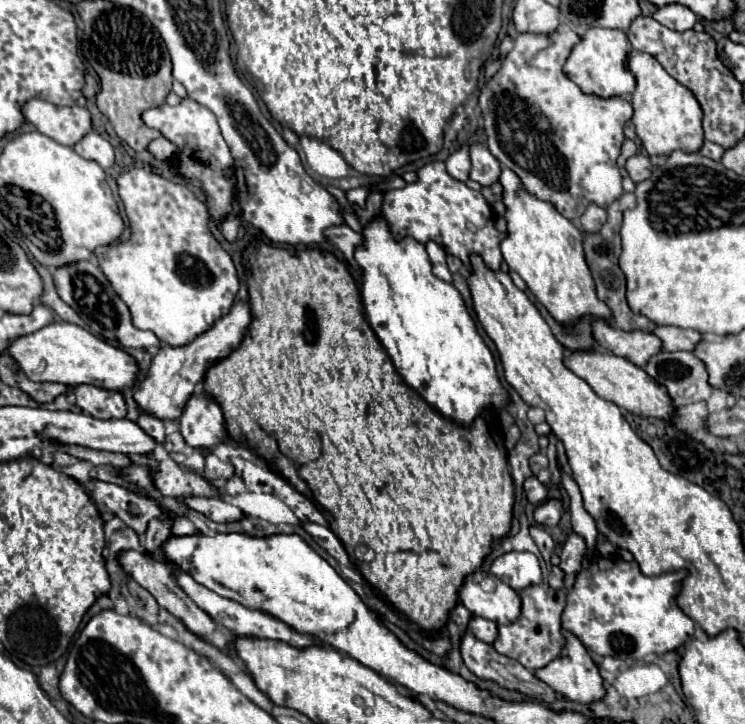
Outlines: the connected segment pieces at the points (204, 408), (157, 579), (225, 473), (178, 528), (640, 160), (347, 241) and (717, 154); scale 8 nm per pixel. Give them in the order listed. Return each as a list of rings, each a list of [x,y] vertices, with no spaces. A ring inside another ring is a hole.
[[[206,392],[192,394],[180,418],[180,432],[192,448],[212,448],[224,440],[224,416]]]
[[[124,550],[124,552],[120,552],[120,554],[116,556],[116,560],[118,560],[120,568],[122,568],[128,576],[132,576],[140,586],[144,586],[144,588],[156,598],[156,602],[158,602],[162,608],[166,608],[170,614],[174,614],[176,618],[180,618],[180,620],[184,622],[184,626],[186,626],[190,632],[194,632],[194,634],[198,634],[200,638],[212,642],[212,644],[218,646],[220,650],[228,650],[228,648],[230,648],[230,640],[232,640],[232,638],[228,638],[228,636],[224,636],[222,632],[218,632],[218,630],[214,628],[212,618],[210,618],[202,608],[198,608],[198,606],[192,602],[192,598],[178,586],[178,582],[176,582],[176,572],[172,570],[172,566],[170,566],[168,562],[156,562],[156,560],[152,560],[152,556],[148,556],[146,552],[140,552],[140,550]]]
[[[210,454],[206,458],[206,468],[204,468],[204,476],[208,480],[230,480],[232,478],[232,464],[230,462],[222,462],[218,460],[214,454]]]
[[[174,518],[174,528],[172,534],[176,536],[188,536],[188,534],[196,534],[196,526],[188,520],[188,518]]]
[[[640,152],[640,154],[634,154],[634,156],[630,156],[626,160],[626,170],[628,170],[630,178],[638,184],[638,182],[650,178],[650,174],[652,174],[652,162],[650,162],[650,158],[646,154]]]
[[[340,224],[340,226],[332,226],[332,228],[326,228],[326,238],[344,254],[346,262],[354,268],[354,270],[360,270],[356,260],[354,260],[354,248],[362,242],[362,236],[358,232],[354,232],[350,226],[346,224]]]
[[[706,140],[706,142],[704,142],[704,146],[700,148],[700,154],[702,154],[702,156],[706,156],[706,158],[712,158],[712,160],[720,160],[720,158],[722,158],[722,154],[724,154],[724,148]]]

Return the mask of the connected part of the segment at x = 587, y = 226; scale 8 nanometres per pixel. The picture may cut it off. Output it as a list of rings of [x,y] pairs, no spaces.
[[[590,204],[586,212],[580,216],[580,228],[582,232],[600,232],[604,220],[606,220],[606,210],[596,204]]]

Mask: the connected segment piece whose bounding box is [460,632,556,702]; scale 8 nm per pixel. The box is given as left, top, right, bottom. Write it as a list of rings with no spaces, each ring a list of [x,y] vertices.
[[[462,632],[462,638],[460,638],[460,652],[462,652],[462,658],[464,658],[464,664],[482,680],[492,680],[504,688],[510,688],[510,690],[518,690],[530,698],[538,698],[542,702],[554,702],[556,700],[556,694],[554,690],[544,684],[542,680],[538,680],[528,668],[524,668],[522,664],[516,664],[516,660],[510,660],[502,654],[498,654],[490,644],[486,642],[480,642],[478,638],[474,638],[472,634],[468,632]]]

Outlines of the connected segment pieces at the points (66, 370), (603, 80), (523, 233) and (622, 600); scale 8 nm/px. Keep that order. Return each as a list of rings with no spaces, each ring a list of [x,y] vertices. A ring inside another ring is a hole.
[[[70,322],[48,324],[28,336],[22,336],[10,344],[8,352],[14,356],[22,372],[34,382],[60,382],[72,388],[80,384],[92,384],[104,390],[118,392],[128,392],[138,386],[140,368],[126,350],[108,344],[104,338],[98,338],[86,328]],[[42,362],[46,362],[44,368],[40,368]]]
[[[590,28],[572,48],[564,64],[564,74],[584,94],[594,94],[600,98],[612,98],[612,96],[628,98],[634,92],[634,76],[624,66],[626,54],[628,54],[628,38],[624,32],[608,28]]]
[[[504,168],[498,182],[502,184],[502,202],[506,206],[504,218],[508,224],[506,240],[502,240],[500,246],[508,268],[522,276],[530,292],[560,324],[572,324],[574,318],[580,318],[582,314],[608,320],[612,312],[596,296],[596,286],[584,260],[580,228],[564,218],[552,204],[540,202],[536,196],[526,192],[512,170]]]
[[[600,556],[592,560],[590,566],[578,574],[574,588],[568,592],[566,608],[562,614],[562,626],[572,634],[576,634],[588,650],[600,656],[642,660],[642,656],[648,654],[664,654],[664,652],[678,650],[694,634],[692,618],[688,618],[676,606],[676,596],[686,576],[688,576],[686,570],[666,572],[660,576],[644,576],[636,562],[626,562],[620,556],[608,556],[608,558]]]

